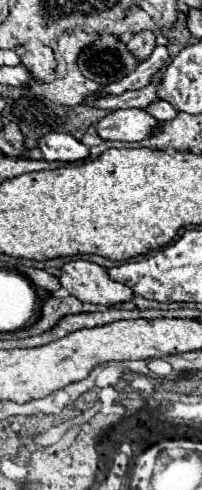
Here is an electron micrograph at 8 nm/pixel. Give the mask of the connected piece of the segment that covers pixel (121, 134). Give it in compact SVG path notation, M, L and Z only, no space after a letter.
M144 109L112 111L96 123L96 133L106 141L142 141L156 127L156 119Z

